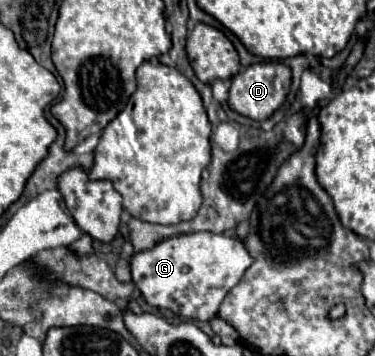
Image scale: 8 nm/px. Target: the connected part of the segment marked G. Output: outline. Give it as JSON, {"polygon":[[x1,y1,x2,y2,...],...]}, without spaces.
{"polygon":[[204,231,172,237,158,243,150,251,132,255,130,271,132,281,142,291,148,305,170,309,186,319,210,321,216,317,226,293,242,279,250,265,252,257,244,241,232,235]]}

